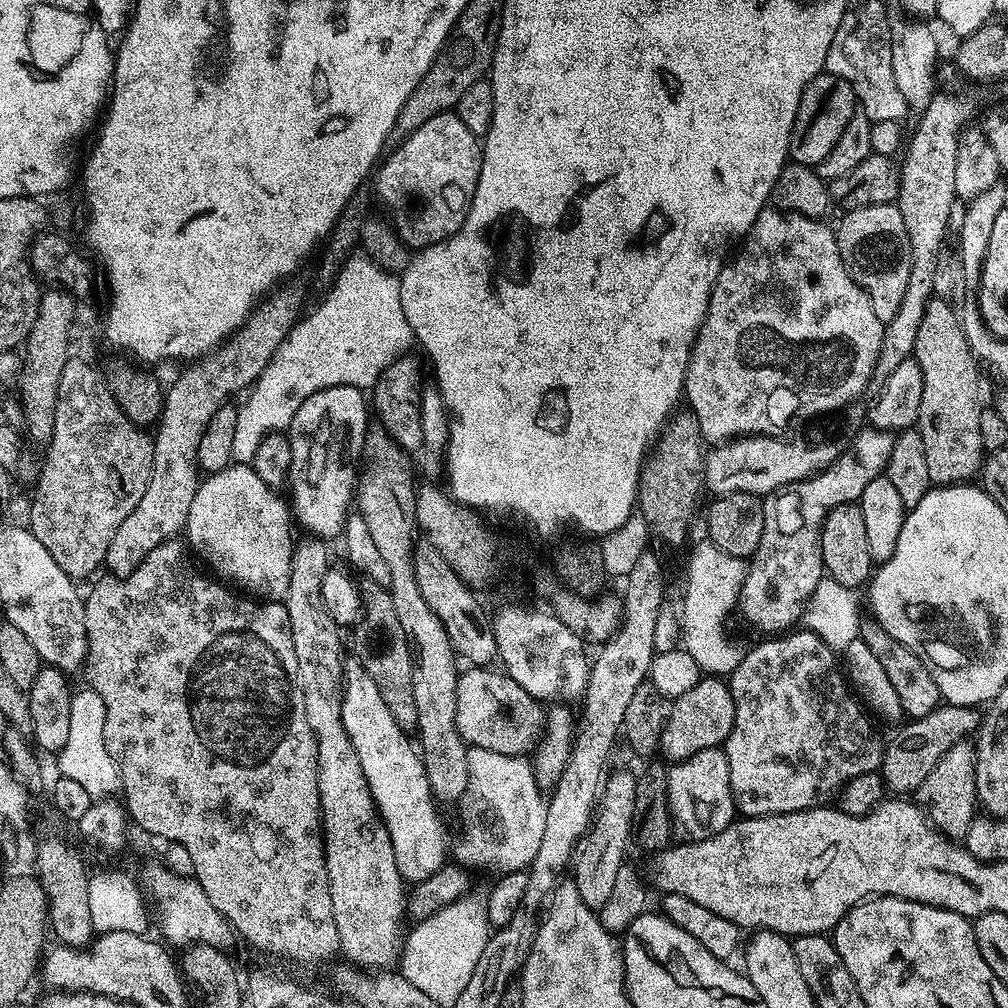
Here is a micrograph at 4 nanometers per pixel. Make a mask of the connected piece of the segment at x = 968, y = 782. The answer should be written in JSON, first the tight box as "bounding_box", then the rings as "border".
{"bounding_box":[914,743,977,842],"border":[[[971,743],[956,744],[938,759],[930,774],[914,791],[914,800],[922,809],[927,821],[939,835],[952,842],[963,841],[970,830],[977,811],[976,802],[976,749]]]}

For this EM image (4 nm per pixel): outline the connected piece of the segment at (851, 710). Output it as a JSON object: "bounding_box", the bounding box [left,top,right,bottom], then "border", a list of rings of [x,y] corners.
{"bounding_box":[722,630,886,818],"border":[[[792,630],[787,634],[777,635],[775,638],[761,639],[764,641],[757,648],[752,648],[749,652],[745,651],[741,655],[740,664],[730,674],[730,687],[736,709],[734,710],[734,726],[722,747],[726,754],[726,762],[730,762],[732,801],[736,804],[737,813],[744,818],[749,816],[777,816],[783,812],[797,812],[807,808],[823,808],[831,805],[837,799],[838,793],[844,785],[854,778],[858,778],[858,774],[877,771],[883,762],[886,740],[876,733],[876,728],[872,725],[873,717],[865,711],[861,701],[854,695],[853,689],[846,683],[846,676],[841,665],[840,668],[836,665],[837,653],[833,652],[830,646],[826,646],[826,642],[822,642],[822,638],[815,632],[811,630],[796,631]]]}

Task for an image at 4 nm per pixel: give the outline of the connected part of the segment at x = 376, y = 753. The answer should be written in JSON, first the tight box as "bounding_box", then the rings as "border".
{"bounding_box":[340,667,448,882],"border":[[[364,667],[356,668],[352,672],[352,680],[356,680],[356,692],[348,696],[348,704],[340,702],[340,716],[344,723],[346,734],[358,754],[358,762],[362,766],[362,774],[366,774],[368,789],[372,795],[372,801],[376,803],[376,810],[384,828],[390,834],[390,842],[394,846],[394,862],[398,862],[398,870],[405,881],[419,882],[430,878],[446,862],[444,856],[448,852],[448,840],[444,837],[444,824],[440,821],[441,809],[438,801],[432,795],[432,787],[426,778],[426,770],[421,753],[417,745],[408,741],[405,729],[390,714],[390,706],[382,698],[378,686],[374,686],[374,678],[364,672]]]}

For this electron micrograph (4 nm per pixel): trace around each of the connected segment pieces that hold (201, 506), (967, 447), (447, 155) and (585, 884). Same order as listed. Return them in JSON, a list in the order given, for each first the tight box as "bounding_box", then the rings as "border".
[{"bounding_box":[186,463,294,602],"border":[[[233,463],[221,472],[205,475],[199,481],[194,502],[190,502],[186,525],[187,547],[195,555],[197,552],[221,581],[237,589],[245,588],[240,590],[268,602],[280,602],[284,599],[290,584],[290,562],[294,547],[294,538],[288,534],[288,516],[284,513],[284,504],[276,496],[279,495],[266,482],[262,482],[262,478],[258,478],[252,467]]]},{"bounding_box":[912,299,985,486],"border":[[[929,299],[924,308],[918,326],[918,336],[914,338],[912,356],[922,372],[922,402],[915,427],[922,434],[922,446],[926,446],[926,466],[930,469],[932,484],[940,486],[945,482],[971,481],[979,473],[985,451],[982,446],[982,434],[978,430],[982,407],[979,384],[981,369],[966,342],[966,334],[960,324],[957,309],[952,309],[944,300],[936,299]]]},{"bounding_box":[375,111,484,250],"border":[[[450,111],[430,118],[430,122],[422,122],[422,126],[414,130],[414,134],[399,141],[395,147],[392,153],[391,151],[387,153],[388,161],[386,161],[386,156],[375,173],[375,199],[380,199],[388,207],[388,216],[392,219],[391,227],[397,239],[409,250],[442,244],[445,240],[449,240],[455,232],[460,231],[462,222],[466,222],[468,217],[474,190],[478,186],[478,174],[482,170],[484,154],[481,141],[474,134],[470,134],[470,130],[466,130],[466,125],[457,118],[455,111]]]},{"bounding_box":[570,772,637,910],"border":[[[614,772],[602,785],[594,819],[588,825],[588,831],[584,833],[583,838],[577,842],[570,865],[570,873],[572,872],[573,876],[571,879],[578,894],[582,894],[582,902],[586,902],[586,906],[593,910],[599,910],[606,906],[606,902],[610,902],[618,870],[626,863],[624,851],[628,848],[628,835],[633,835],[634,832],[637,777],[628,772]]]}]

